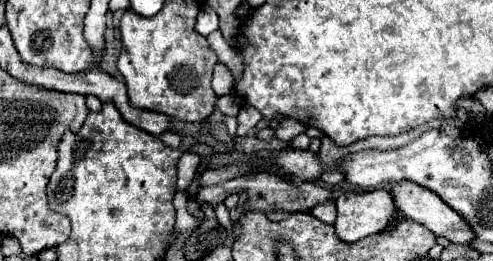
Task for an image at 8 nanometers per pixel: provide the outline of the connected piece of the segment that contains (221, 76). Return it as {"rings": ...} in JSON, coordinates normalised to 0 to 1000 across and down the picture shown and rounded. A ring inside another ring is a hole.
{"rings":[[[442,241],[434,257],[434,310],[430,310],[430,333],[442,364],[462,364],[475,333],[475,303],[471,284],[462,272],[462,257],[454,241]]]}

